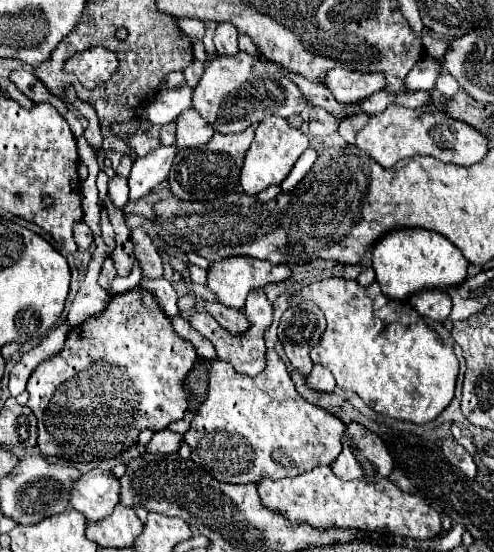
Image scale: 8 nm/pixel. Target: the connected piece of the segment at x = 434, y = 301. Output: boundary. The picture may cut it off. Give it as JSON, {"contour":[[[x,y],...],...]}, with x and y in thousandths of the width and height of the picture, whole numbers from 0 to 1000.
{"contour":[[[854,525],[846,529],[846,536],[830,540],[830,551],[842,558],[854,572],[866,572],[883,583],[899,583],[911,572],[915,562],[915,543],[903,529],[891,525]]]}

